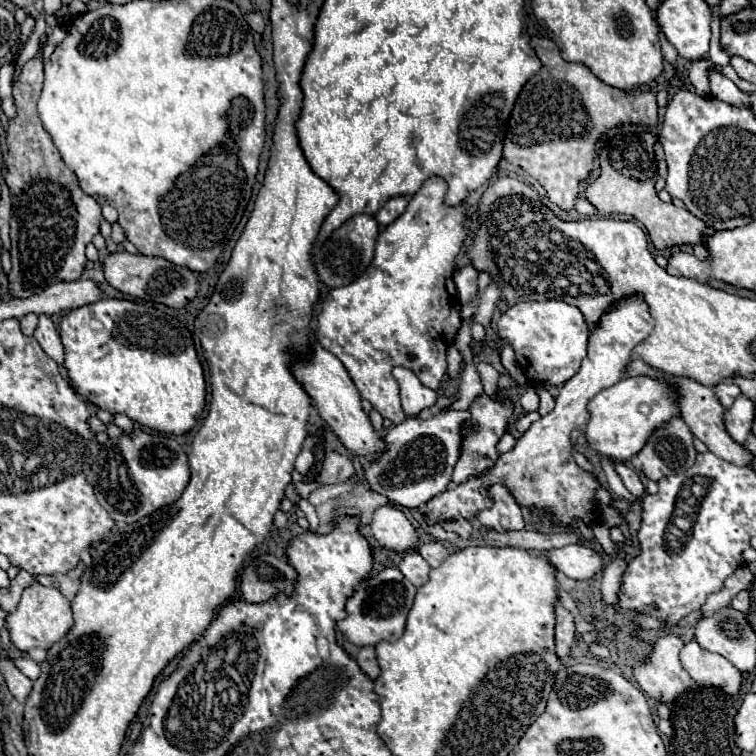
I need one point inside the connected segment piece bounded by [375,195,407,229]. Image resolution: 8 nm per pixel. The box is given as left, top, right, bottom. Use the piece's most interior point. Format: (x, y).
(394, 207)

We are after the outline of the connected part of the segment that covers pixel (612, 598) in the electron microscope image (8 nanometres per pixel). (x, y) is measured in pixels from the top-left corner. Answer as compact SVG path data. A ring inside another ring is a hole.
M620 548L612 563L604 569L601 581L601 597L606 604L617 603L620 581L627 567L624 557L623 548Z

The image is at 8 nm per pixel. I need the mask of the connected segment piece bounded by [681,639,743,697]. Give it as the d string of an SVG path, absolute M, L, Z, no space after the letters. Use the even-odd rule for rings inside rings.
M695 639L687 641L681 651L681 663L699 687L715 687L727 697L733 697L741 689L743 673L735 669L723 655L703 649Z

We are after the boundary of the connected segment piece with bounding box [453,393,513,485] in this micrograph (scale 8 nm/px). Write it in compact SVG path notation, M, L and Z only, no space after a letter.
M499 393L497 399L491 399L487 395L479 397L471 407L471 421L467 421L463 425L463 445L461 445L461 457L455 465L455 471L453 471L453 483L455 485L461 485L473 477L479 477L483 473L487 473L495 461L499 459L499 451L497 451L497 443L499 439L503 437L505 429L507 429L507 421L511 417L511 411L513 407L505 401L503 393Z

